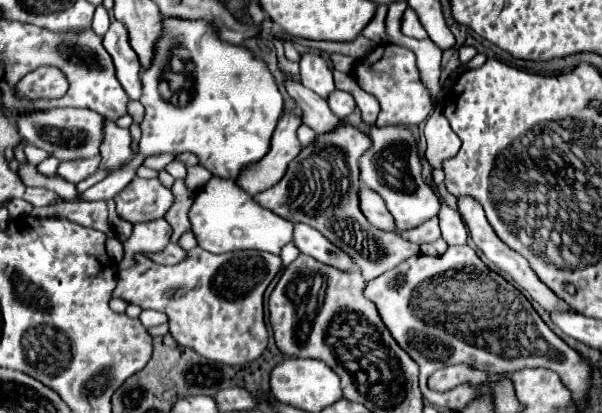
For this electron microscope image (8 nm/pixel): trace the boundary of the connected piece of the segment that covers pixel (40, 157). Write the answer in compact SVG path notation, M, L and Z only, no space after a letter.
M26 145L26 147L24 147L24 153L26 153L26 159L28 159L30 163L34 163L34 165L38 165L40 161L44 161L44 159L48 157L46 151L42 151L42 149L34 147L34 145Z

